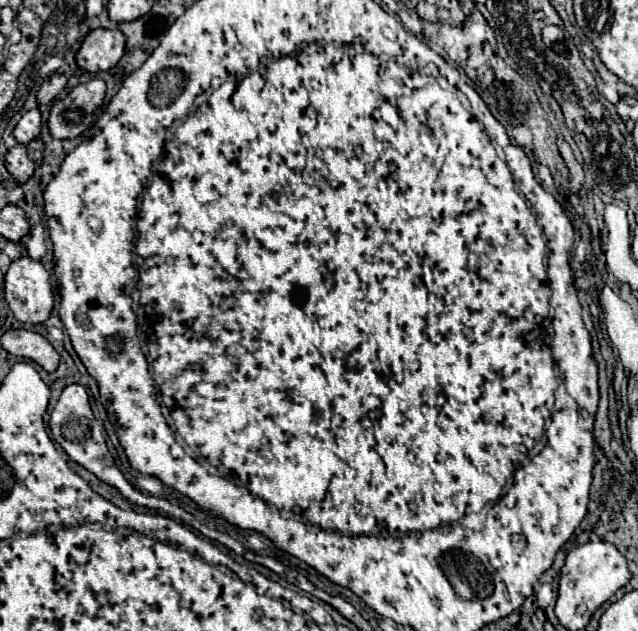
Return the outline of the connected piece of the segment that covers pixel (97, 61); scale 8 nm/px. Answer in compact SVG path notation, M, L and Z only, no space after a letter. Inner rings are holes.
M93 29L83 39L75 61L79 69L89 73L109 71L125 51L125 35L117 29Z

